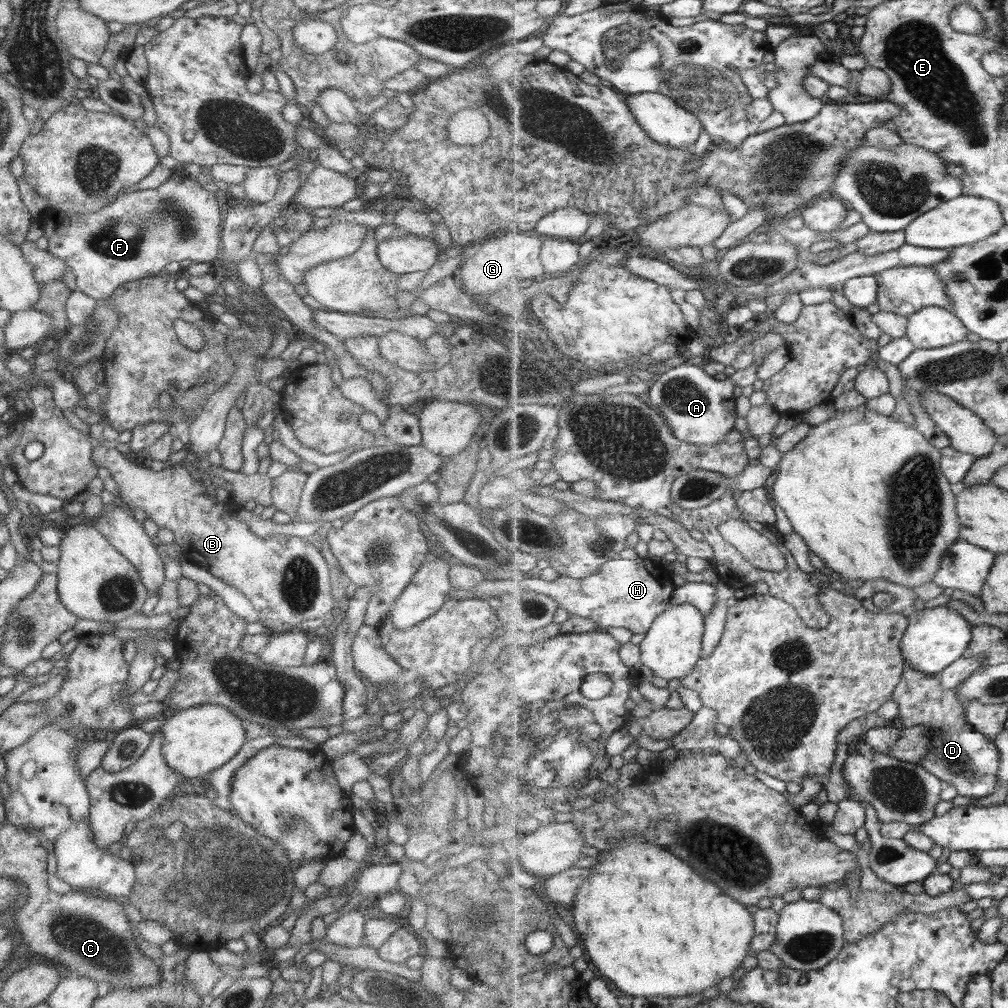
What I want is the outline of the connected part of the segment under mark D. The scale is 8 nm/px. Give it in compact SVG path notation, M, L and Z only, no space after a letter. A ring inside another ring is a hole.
M906 662L902 681L894 692L894 700L899 704L899 718L905 728L915 725L929 725L932 728L934 734L932 736L932 746L930 752L922 758L921 766L931 771L931 774L942 778L945 784L951 783L956 786L961 796L970 796L973 799L985 798L985 796L991 796L997 790L1000 769L998 746L982 732L975 730L972 724L968 723L964 702L961 701L956 690L945 688L945 685L942 685L939 675L927 674Z

